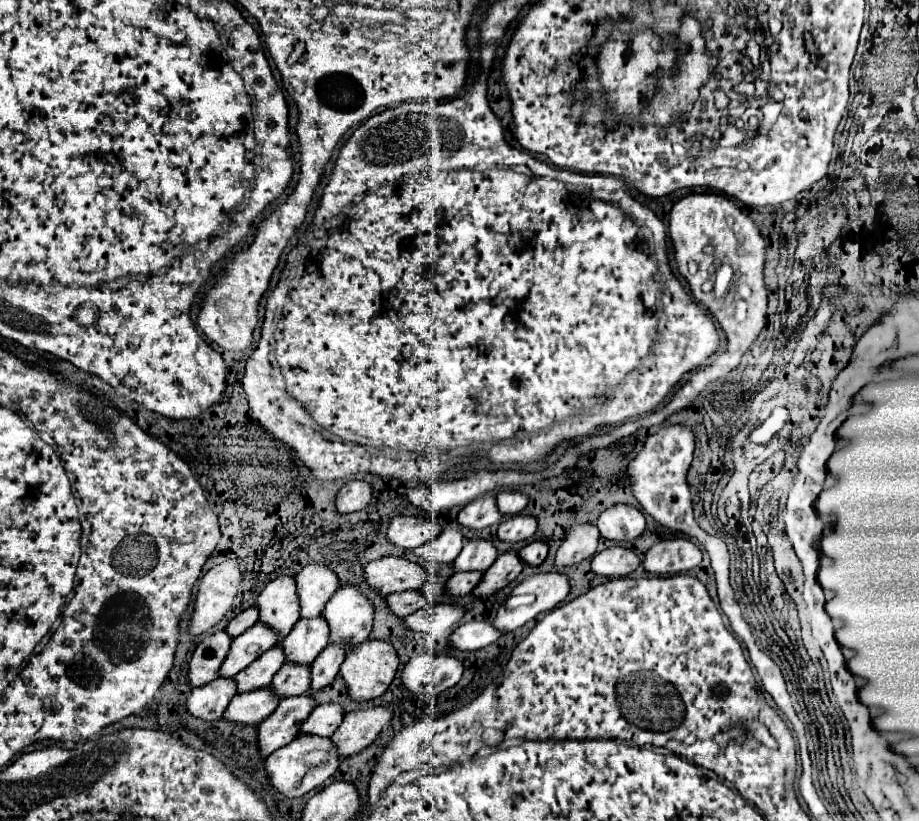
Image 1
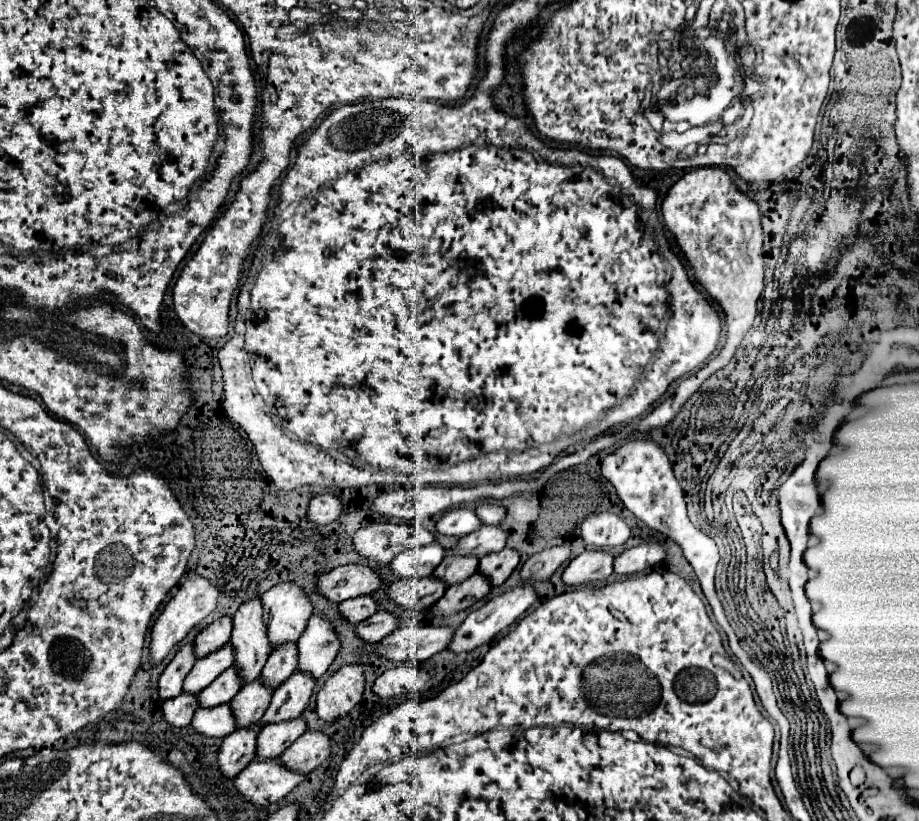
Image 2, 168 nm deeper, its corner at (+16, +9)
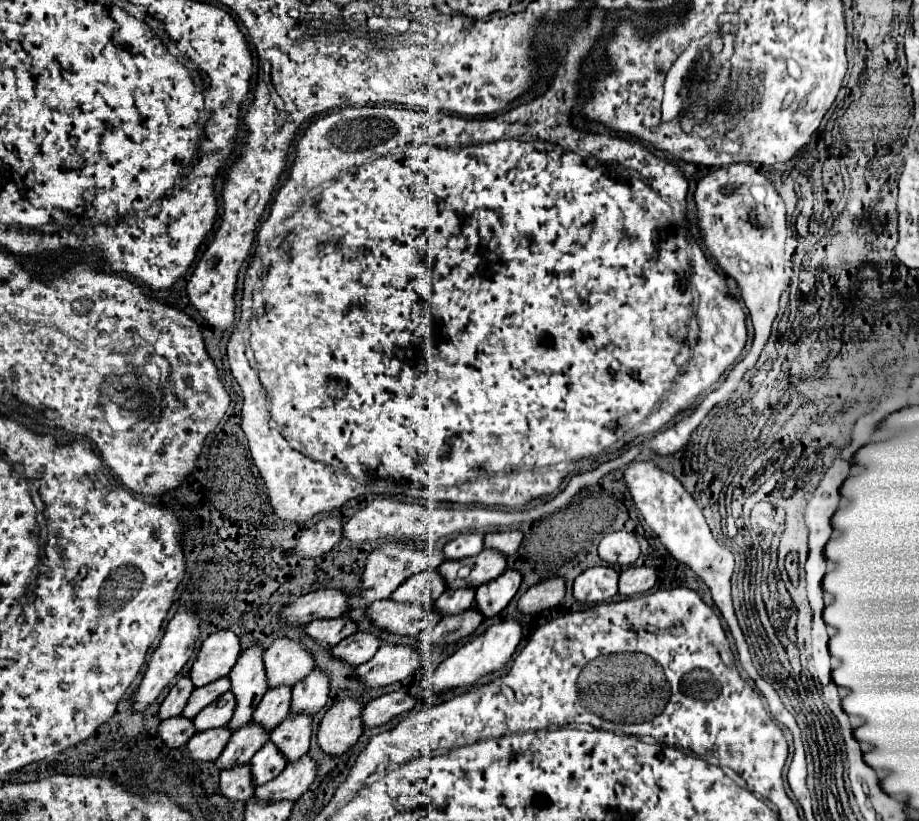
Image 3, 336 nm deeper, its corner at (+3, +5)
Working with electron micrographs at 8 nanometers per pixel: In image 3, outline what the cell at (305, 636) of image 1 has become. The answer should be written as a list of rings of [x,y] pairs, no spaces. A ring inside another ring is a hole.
[[[271,688],[255,708],[253,722],[265,728],[265,732],[273,732],[273,728],[277,728],[277,724],[281,724],[281,720],[285,720],[285,716],[289,714],[289,704],[291,688]]]

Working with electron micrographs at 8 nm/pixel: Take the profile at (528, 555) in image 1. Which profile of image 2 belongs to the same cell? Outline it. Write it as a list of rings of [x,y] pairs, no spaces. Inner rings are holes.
[[[502,548],[500,552],[492,552],[484,556],[478,568],[486,578],[490,578],[492,586],[498,586],[512,574],[518,562],[520,562],[520,554],[514,548]]]

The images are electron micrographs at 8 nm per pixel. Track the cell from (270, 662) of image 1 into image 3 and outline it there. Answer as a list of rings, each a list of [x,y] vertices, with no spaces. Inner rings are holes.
[[[225,692],[221,698],[215,700],[215,704],[203,708],[203,712],[193,720],[195,732],[205,732],[225,726],[233,718],[233,712],[235,712],[233,692]]]

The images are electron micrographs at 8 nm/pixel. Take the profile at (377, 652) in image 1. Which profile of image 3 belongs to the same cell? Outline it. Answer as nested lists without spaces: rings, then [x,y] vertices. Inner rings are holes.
[[[347,698],[347,700],[333,704],[325,712],[319,724],[317,744],[327,756],[337,758],[357,744],[363,732],[361,710],[363,710],[361,702]]]

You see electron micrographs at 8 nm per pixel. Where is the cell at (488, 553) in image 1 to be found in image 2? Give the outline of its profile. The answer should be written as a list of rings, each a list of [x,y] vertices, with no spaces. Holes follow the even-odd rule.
[[[444,556],[444,560],[438,564],[434,576],[442,578],[450,586],[460,580],[466,580],[476,570],[478,570],[476,556]]]

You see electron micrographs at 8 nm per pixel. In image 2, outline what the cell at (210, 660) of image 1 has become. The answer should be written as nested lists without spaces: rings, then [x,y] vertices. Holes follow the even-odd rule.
[[[188,642],[176,652],[176,656],[170,660],[170,664],[166,666],[166,670],[162,672],[162,676],[158,680],[160,696],[164,700],[174,698],[174,696],[178,696],[182,692],[184,678],[192,670],[194,662],[196,662],[196,650],[194,650],[194,644]]]

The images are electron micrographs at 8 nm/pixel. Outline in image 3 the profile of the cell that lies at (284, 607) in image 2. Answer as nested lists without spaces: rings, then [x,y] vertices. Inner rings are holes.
[[[283,636],[277,638],[265,652],[263,664],[269,688],[293,688],[297,682],[303,680],[303,676],[309,676],[309,672],[313,670],[311,654],[303,650],[299,642],[287,640]]]

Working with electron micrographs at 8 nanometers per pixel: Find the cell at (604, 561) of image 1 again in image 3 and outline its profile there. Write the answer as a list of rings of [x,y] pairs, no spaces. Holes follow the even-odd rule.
[[[595,566],[581,572],[573,582],[573,598],[581,606],[605,602],[617,594],[617,570],[611,566]]]

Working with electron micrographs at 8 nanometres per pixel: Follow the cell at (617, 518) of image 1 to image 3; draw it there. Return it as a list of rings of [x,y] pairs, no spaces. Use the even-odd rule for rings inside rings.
[[[611,532],[599,542],[599,558],[607,564],[633,566],[639,558],[639,542],[631,532]]]

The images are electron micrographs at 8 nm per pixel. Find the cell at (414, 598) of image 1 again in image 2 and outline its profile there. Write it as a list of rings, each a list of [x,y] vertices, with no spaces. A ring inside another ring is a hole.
[[[370,594],[358,596],[358,598],[350,598],[350,600],[344,600],[340,604],[340,612],[346,616],[346,620],[350,620],[354,624],[362,622],[368,616],[372,616],[376,610],[378,610],[378,602]]]

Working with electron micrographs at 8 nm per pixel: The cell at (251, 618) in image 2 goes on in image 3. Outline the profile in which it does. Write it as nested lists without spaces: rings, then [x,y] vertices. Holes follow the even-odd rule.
[[[251,646],[249,650],[241,652],[237,664],[229,674],[229,680],[231,680],[231,692],[235,696],[237,706],[227,728],[229,732],[237,732],[241,726],[245,726],[251,720],[257,704],[261,702],[261,696],[265,696],[267,692],[263,648]]]

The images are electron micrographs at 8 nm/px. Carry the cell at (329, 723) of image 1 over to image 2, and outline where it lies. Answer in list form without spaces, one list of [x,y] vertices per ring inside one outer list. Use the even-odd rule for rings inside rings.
[[[302,716],[296,720],[286,720],[280,724],[268,724],[262,728],[258,736],[258,746],[256,746],[256,756],[258,758],[274,758],[280,756],[298,736],[306,732],[308,724],[304,722]]]

